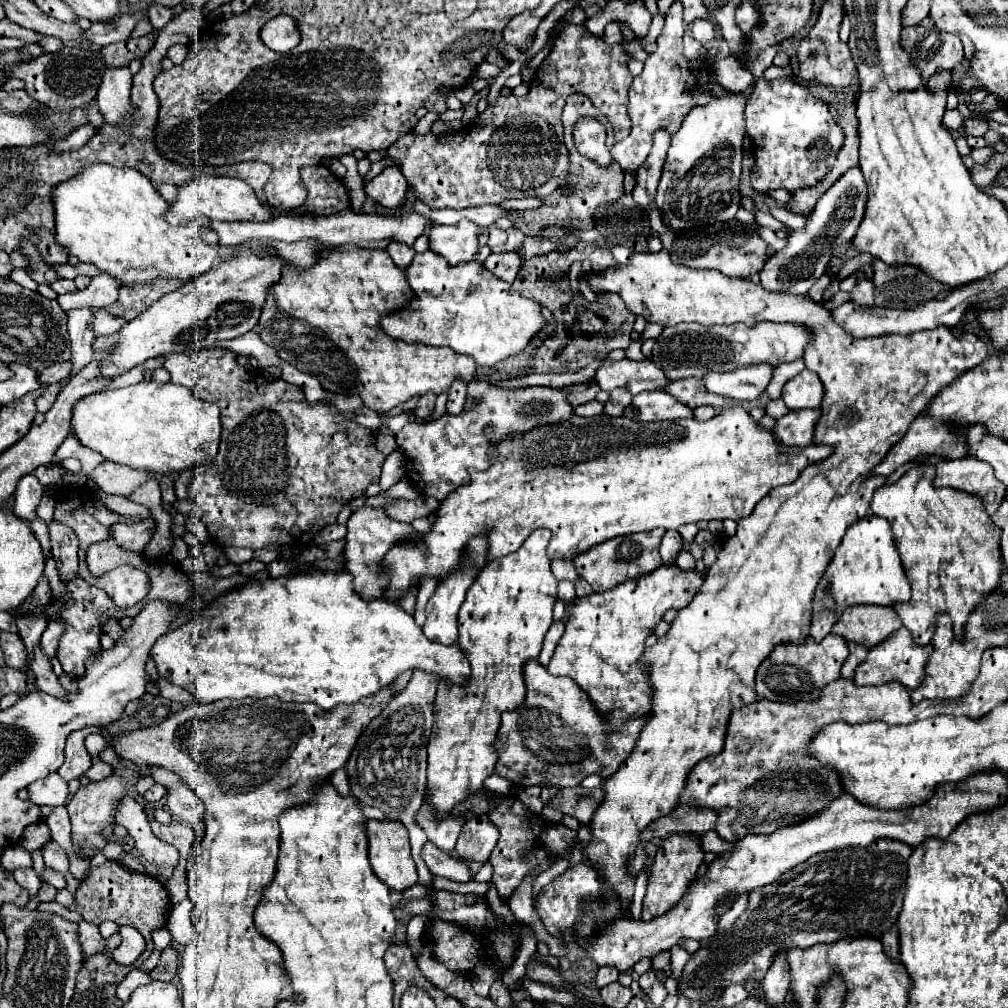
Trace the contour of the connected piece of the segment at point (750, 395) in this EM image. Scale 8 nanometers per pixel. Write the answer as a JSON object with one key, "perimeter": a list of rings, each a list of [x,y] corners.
{"perimeter":[[[756,363],[738,367],[730,373],[710,373],[704,377],[704,385],[712,393],[720,393],[724,397],[732,397],[738,401],[754,401],[758,399],[772,381],[776,365]]]}

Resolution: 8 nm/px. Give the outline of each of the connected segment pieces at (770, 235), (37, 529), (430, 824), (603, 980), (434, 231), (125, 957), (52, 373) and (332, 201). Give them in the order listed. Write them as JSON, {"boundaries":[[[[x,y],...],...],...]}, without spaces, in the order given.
{"boundaries":[[[[759,227],[758,232],[760,233],[760,236],[763,238],[763,240],[772,247],[772,249],[777,252],[783,249],[788,242],[788,238],[778,238],[776,236],[776,233],[770,230],[769,228],[762,227],[762,229]]],[[[36,517],[36,519],[30,521],[30,529],[36,533],[36,537],[38,537],[40,545],[42,545],[44,555],[48,555],[50,553],[50,539],[48,539],[48,525],[46,525],[46,521]]],[[[428,805],[418,809],[416,821],[426,831],[428,841],[434,843],[442,851],[452,851],[454,849],[456,839],[460,835],[460,829],[464,825],[462,817],[446,817],[442,821],[436,821],[434,815],[432,815],[432,807],[428,807]]],[[[600,967],[598,969],[598,975],[596,975],[596,987],[600,989],[600,987],[606,987],[606,985],[610,985],[610,983],[614,983],[618,979],[618,971],[612,967]]],[[[462,219],[456,225],[436,225],[430,229],[430,249],[446,257],[454,267],[474,259],[478,251],[478,233],[480,227],[470,219]]],[[[120,926],[120,930],[125,930],[125,934],[122,934],[122,942],[118,949],[115,949],[110,953],[110,957],[114,957],[118,963],[122,965],[130,965],[134,963],[140,953],[144,951],[144,937],[136,931],[136,929],[129,926]]],[[[54,363],[50,367],[46,367],[44,371],[38,373],[38,381],[42,385],[48,385],[48,383],[58,383],[60,379],[66,379],[70,375],[70,363]]],[[[326,165],[302,167],[300,177],[308,189],[306,199],[308,213],[324,217],[338,211],[346,211],[350,207],[350,199],[342,179],[336,177],[336,173]]]]}

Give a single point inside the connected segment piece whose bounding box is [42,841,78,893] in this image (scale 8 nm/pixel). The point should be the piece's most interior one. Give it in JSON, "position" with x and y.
{"position":[55,857]}

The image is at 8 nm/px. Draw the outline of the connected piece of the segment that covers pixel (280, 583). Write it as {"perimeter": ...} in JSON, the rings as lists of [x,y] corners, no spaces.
{"perimeter":[[[310,571],[310,573],[292,573],[292,575],[286,575],[286,577],[278,577],[278,579],[266,577],[266,579],[248,581],[246,585],[240,585],[240,587],[220,595],[206,609],[200,611],[200,617],[188,621],[180,629],[174,629],[174,631],[168,631],[166,635],[162,635],[156,641],[156,645],[152,647],[150,655],[154,657],[154,663],[156,663],[156,669],[158,669],[160,677],[168,679],[170,683],[174,683],[178,687],[186,687],[202,703],[218,701],[218,699],[224,699],[224,697],[232,697],[232,699],[278,697],[278,699],[282,699],[286,703],[288,701],[298,701],[298,703],[312,701],[312,703],[316,703],[322,709],[332,709],[338,703],[356,703],[356,701],[360,701],[360,697],[376,693],[384,685],[392,683],[406,669],[432,671],[432,673],[438,673],[442,679],[448,679],[448,681],[454,681],[454,683],[464,683],[464,679],[468,679],[468,675],[470,675],[470,665],[466,663],[466,657],[462,655],[462,651],[456,645],[448,647],[448,645],[430,641],[422,633],[422,629],[414,623],[414,617],[410,613],[406,613],[402,607],[394,605],[394,603],[380,601],[380,599],[372,599],[372,601],[362,599],[352,589],[352,579],[350,579],[350,573],[346,573],[346,571]]]}

